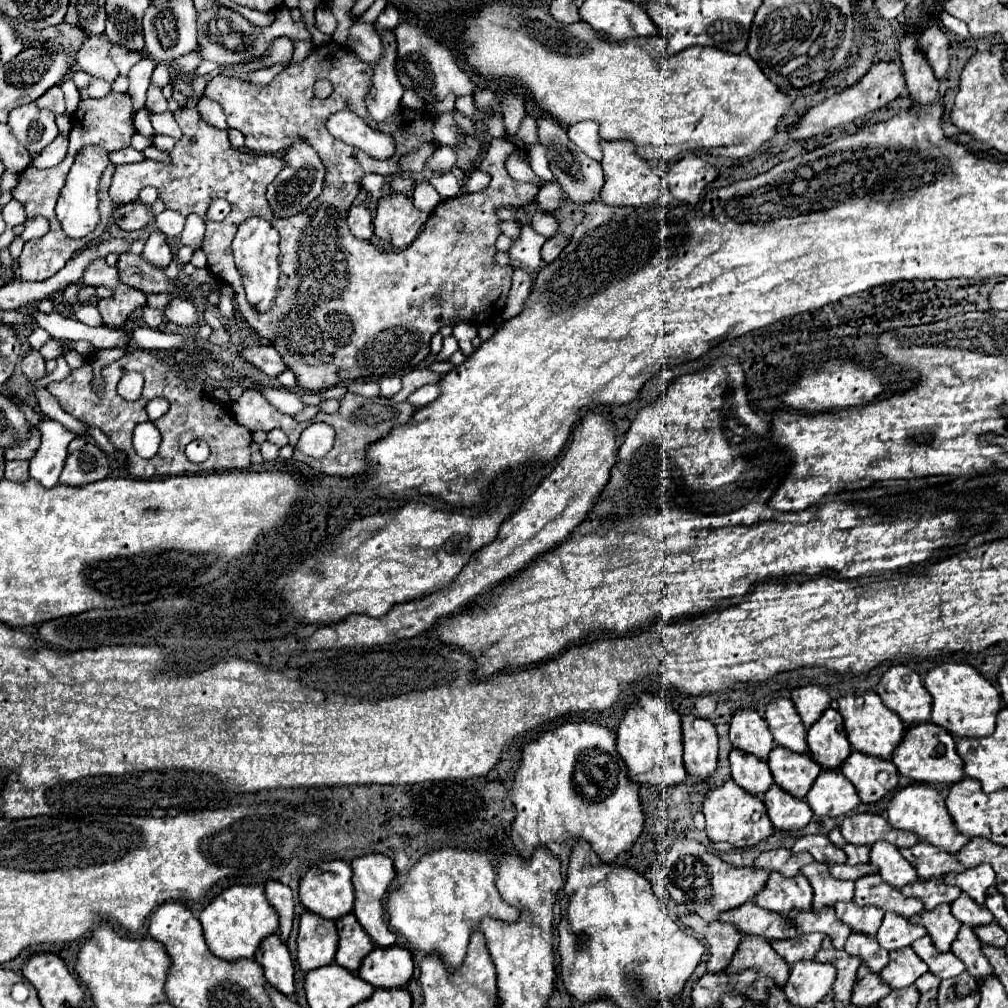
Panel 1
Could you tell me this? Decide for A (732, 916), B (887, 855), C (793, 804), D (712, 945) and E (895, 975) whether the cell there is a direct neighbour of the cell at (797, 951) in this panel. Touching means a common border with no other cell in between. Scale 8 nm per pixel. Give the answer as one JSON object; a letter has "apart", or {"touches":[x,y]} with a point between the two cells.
{"A":{"touches":[782,939]},"B":"apart","C":"apart","D":"apart","E":"apart"}

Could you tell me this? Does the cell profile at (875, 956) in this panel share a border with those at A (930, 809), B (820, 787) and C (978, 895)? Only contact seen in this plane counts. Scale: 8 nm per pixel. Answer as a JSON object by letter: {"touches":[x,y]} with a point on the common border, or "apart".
{"A":"apart","B":"apart","C":"apart"}

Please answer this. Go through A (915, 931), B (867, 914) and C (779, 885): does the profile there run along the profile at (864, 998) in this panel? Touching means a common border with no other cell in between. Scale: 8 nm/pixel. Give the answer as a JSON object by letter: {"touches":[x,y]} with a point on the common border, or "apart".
{"A":"apart","B":"apart","C":"apart"}

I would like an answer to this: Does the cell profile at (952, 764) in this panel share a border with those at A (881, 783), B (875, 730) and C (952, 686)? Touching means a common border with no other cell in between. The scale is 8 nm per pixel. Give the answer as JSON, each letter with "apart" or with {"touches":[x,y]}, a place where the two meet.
{"A":{"touches":[895,766]},"B":{"touches":[899,743]},"C":{"touches":[943,728]}}

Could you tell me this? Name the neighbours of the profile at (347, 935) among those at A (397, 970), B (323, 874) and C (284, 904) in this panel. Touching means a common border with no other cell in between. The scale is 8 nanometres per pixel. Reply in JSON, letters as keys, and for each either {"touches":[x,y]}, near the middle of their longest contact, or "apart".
{"A":{"touches":[365,957]},"B":{"touches":[342,916]},"C":"apart"}

